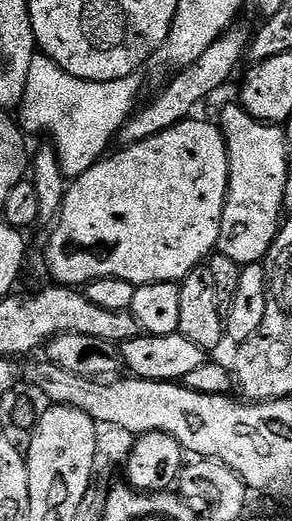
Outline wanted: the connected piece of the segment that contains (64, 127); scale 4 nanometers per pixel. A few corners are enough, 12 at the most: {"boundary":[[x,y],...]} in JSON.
{"boundary":[[36,53],[22,129],[44,130],[64,178],[108,153],[143,77],[69,76]]}

